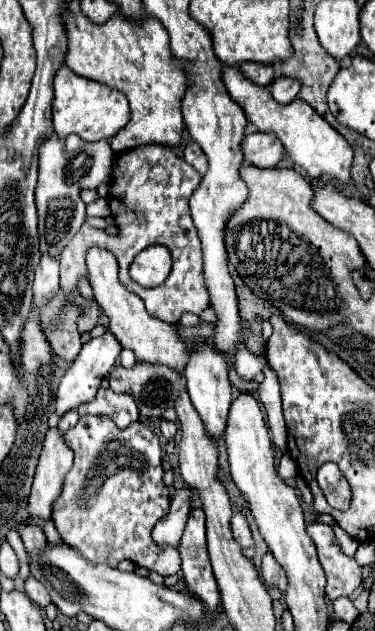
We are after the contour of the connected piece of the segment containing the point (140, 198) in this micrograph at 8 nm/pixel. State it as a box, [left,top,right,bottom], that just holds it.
[59,144,209,334]

